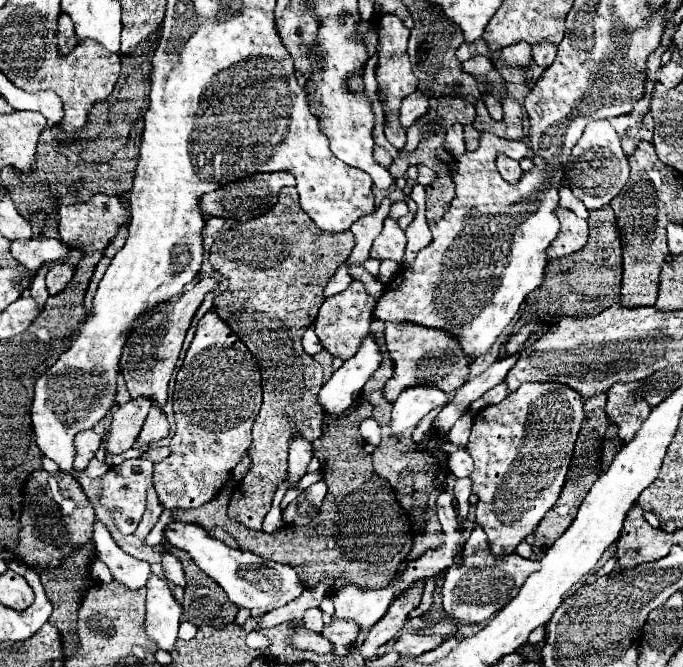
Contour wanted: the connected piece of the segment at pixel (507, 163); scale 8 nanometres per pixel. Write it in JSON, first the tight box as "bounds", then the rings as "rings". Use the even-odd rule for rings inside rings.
{"bounds":[497,156,523,184],"rings":[[[499,156],[497,158],[497,170],[511,184],[515,184],[519,180],[519,176],[523,174],[523,170],[519,168],[519,162],[515,162],[515,160],[507,158],[507,156]]]}

